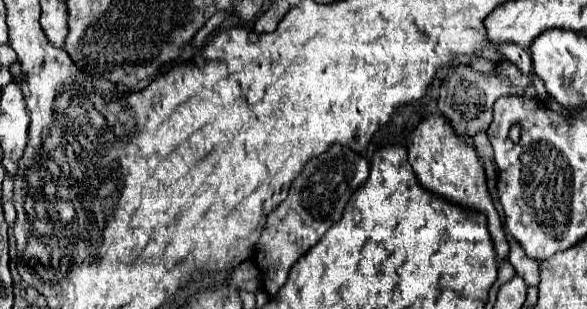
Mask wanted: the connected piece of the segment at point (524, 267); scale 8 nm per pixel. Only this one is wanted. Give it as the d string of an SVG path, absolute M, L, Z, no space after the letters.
M505 234L507 241L511 244L511 254L509 254L509 262L515 266L515 272L519 276L523 276L523 280L527 282L527 286L537 286L539 284L539 262L525 256L525 252L521 250L521 246L510 235Z

